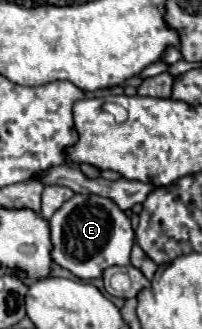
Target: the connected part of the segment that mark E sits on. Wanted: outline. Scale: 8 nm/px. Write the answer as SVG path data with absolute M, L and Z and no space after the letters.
M75 193L51 217L51 241L51 255L59 267L69 269L81 279L95 279L101 277L107 267L129 265L135 233L131 219L117 207L115 201L93 193Z

